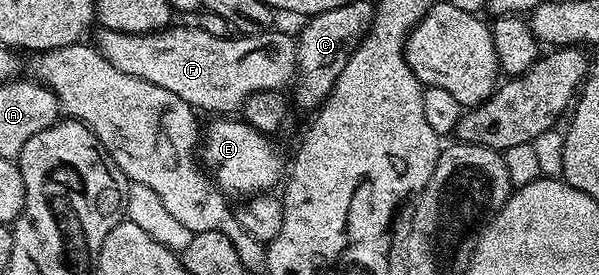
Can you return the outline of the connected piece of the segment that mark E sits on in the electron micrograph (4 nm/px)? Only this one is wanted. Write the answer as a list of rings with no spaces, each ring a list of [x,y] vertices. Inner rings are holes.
[[[242,119],[212,121],[215,122],[208,129],[206,126],[201,137],[201,164],[219,192],[231,199],[250,199],[274,190],[271,188],[278,181],[280,184],[285,173],[285,161],[283,165],[274,143],[271,142],[274,140]]]

